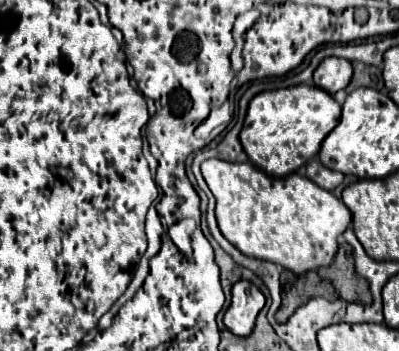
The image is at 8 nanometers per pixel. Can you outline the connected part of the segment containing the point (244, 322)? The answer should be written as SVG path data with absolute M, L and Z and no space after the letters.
M238 281L232 287L232 303L224 315L224 325L234 335L246 335L254 327L256 315L266 305L264 293L250 281Z

